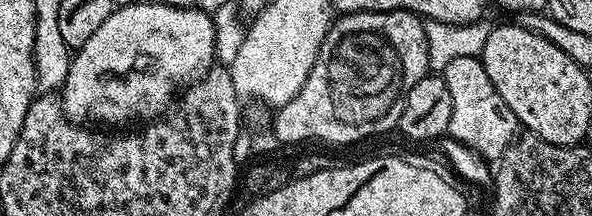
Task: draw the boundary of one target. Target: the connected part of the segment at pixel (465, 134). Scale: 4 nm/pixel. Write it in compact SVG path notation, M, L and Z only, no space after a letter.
M457 56L446 59L441 76L449 88L453 100L453 114L449 116L447 134L486 160L502 158L520 133L519 121L514 112L501 100L501 92L493 88L489 74L485 72L482 57Z

